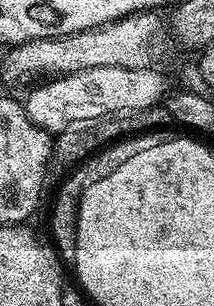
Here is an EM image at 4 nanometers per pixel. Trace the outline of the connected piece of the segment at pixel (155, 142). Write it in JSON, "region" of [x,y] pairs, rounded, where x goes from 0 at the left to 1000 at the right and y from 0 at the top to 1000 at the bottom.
{"region":[[[696,425],[640,431],[631,444],[584,444],[575,458],[547,458],[472,484],[467,493],[435,497],[425,510],[397,516],[379,536],[360,536],[304,572],[257,618],[266,627],[262,644],[243,654],[243,696],[224,706],[224,745],[243,755],[234,784],[285,853],[336,856],[355,846],[355,729],[383,634],[421,608],[439,608],[439,595],[458,595],[458,582],[495,582],[495,569],[551,556],[551,542],[570,542],[570,529],[626,516],[626,503],[645,503],[664,490],[701,490],[715,477],[738,477],[790,451],[790,435],[766,425]]]}

